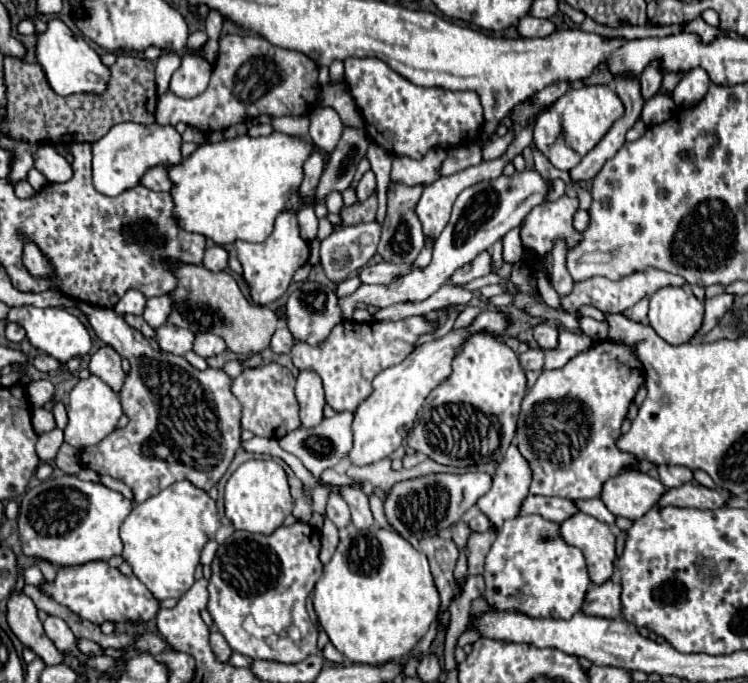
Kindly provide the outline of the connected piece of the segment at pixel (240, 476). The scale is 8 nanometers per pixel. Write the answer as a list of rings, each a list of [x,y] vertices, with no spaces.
[[[249,460],[249,462],[241,464],[225,486],[225,516],[233,522],[235,530],[271,534],[275,528],[279,528],[283,524],[283,520],[291,514],[291,510],[293,510],[293,500],[289,494],[287,474],[275,460]]]

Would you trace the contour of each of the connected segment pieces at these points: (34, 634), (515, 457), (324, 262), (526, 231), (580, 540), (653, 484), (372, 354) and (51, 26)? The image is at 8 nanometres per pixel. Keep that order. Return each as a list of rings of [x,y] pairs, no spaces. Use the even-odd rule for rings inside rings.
[[[11,594],[7,604],[7,622],[13,634],[23,642],[23,646],[31,648],[43,662],[65,662],[65,652],[61,652],[45,636],[41,620],[37,616],[37,608],[27,594]]]
[[[511,444],[495,470],[491,490],[477,500],[477,508],[489,518],[493,532],[499,532],[507,518],[515,518],[519,514],[521,504],[529,494],[529,484],[531,468],[519,454],[517,446]]]
[[[373,220],[335,230],[321,242],[321,266],[333,282],[341,282],[363,268],[375,254],[383,224]]]
[[[561,196],[555,202],[545,202],[541,206],[535,206],[535,210],[531,210],[531,214],[527,214],[527,218],[521,222],[519,226],[519,234],[521,234],[521,242],[523,248],[531,254],[531,268],[535,268],[535,264],[539,264],[547,254],[553,252],[553,246],[557,240],[563,240],[567,244],[567,250],[571,250],[571,246],[579,244],[581,232],[577,232],[573,228],[573,216],[579,210],[579,200],[577,198],[569,198],[569,196]]]
[[[579,512],[561,524],[561,536],[567,544],[583,552],[593,584],[603,584],[613,578],[617,558],[615,534],[605,522]]]
[[[629,470],[609,478],[603,484],[599,498],[615,516],[639,520],[649,508],[657,504],[663,492],[665,486],[659,480],[651,478],[649,474]]]
[[[413,316],[399,322],[367,322],[367,324],[343,320],[331,330],[327,342],[319,344],[317,348],[297,342],[291,350],[291,358],[299,370],[311,370],[321,378],[325,388],[325,402],[335,412],[343,410],[355,412],[359,402],[363,402],[371,394],[371,380],[375,378],[375,374],[407,358],[417,338],[427,332],[435,332],[435,326],[431,326],[431,322],[427,322],[423,316]]]
[[[55,18],[47,24],[47,32],[39,34],[37,62],[41,64],[49,86],[59,96],[103,94],[103,90],[107,90],[107,82],[111,80],[111,70],[101,62],[99,54],[81,36],[75,36],[61,20]]]

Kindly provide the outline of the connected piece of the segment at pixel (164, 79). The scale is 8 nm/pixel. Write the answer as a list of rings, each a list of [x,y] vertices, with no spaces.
[[[167,52],[167,54],[161,54],[159,60],[157,60],[157,66],[155,66],[155,82],[157,82],[157,90],[159,90],[159,96],[169,92],[169,82],[171,82],[171,76],[173,72],[181,66],[181,56],[175,54],[175,52]]]

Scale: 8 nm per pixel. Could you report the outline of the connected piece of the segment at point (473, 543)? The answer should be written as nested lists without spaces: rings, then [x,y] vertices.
[[[493,532],[471,534],[471,538],[469,538],[469,570],[467,570],[469,574],[483,574],[483,562],[485,562],[485,556],[487,556],[493,540],[495,540]]]

